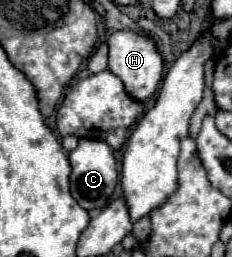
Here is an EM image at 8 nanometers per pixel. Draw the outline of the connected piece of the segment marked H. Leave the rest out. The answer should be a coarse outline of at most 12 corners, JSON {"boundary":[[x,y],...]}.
{"boundary":[[133,31],[107,37],[109,69],[137,101],[163,77],[155,41]]}

